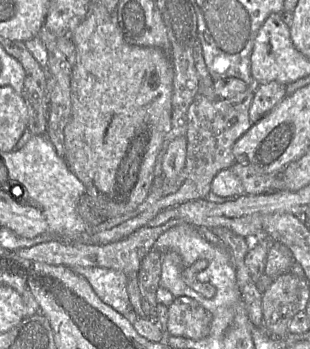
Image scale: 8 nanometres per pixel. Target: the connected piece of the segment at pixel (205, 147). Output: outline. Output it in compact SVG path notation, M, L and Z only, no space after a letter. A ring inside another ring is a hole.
M253 88L227 98L210 100L197 93L188 108L186 163L182 171L173 179L164 180L160 187L153 188L146 199L133 211L105 219L96 226L90 226L88 235L77 242L106 245L120 241L143 227L160 212L188 202L206 199L211 191L214 177L221 171L231 168L236 162L232 148L234 143L249 130L249 108L253 100Z

